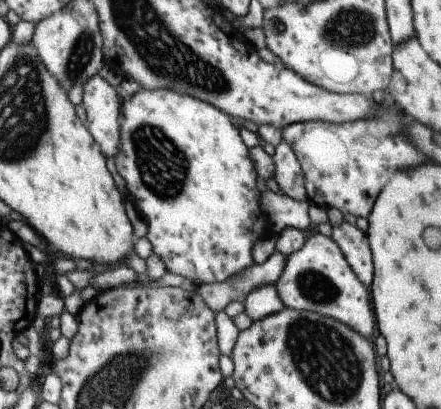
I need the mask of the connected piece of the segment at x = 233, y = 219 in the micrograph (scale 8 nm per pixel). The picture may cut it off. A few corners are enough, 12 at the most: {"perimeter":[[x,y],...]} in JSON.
{"perimeter":[[168,88],[120,100],[113,161],[166,270],[253,264],[269,233],[232,120]]}

